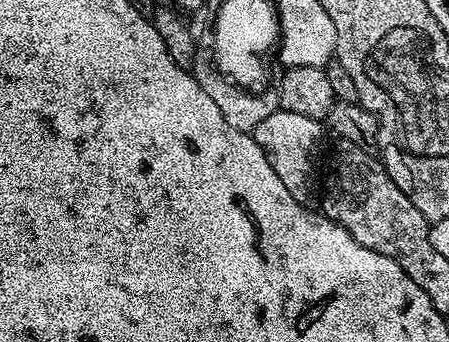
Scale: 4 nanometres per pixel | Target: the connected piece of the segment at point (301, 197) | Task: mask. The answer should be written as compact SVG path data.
M279 108L277 113L268 115L252 131L256 143L264 151L264 155L272 164L276 175L283 180L284 187L291 192L292 199L301 205L313 206L318 199L318 182L316 183L316 161L318 144L322 141L324 125L317 117L296 115L292 111Z

